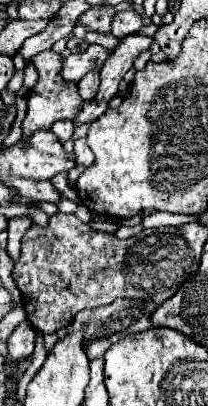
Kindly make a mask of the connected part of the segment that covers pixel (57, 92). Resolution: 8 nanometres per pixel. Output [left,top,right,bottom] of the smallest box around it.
[22,49,80,139]

